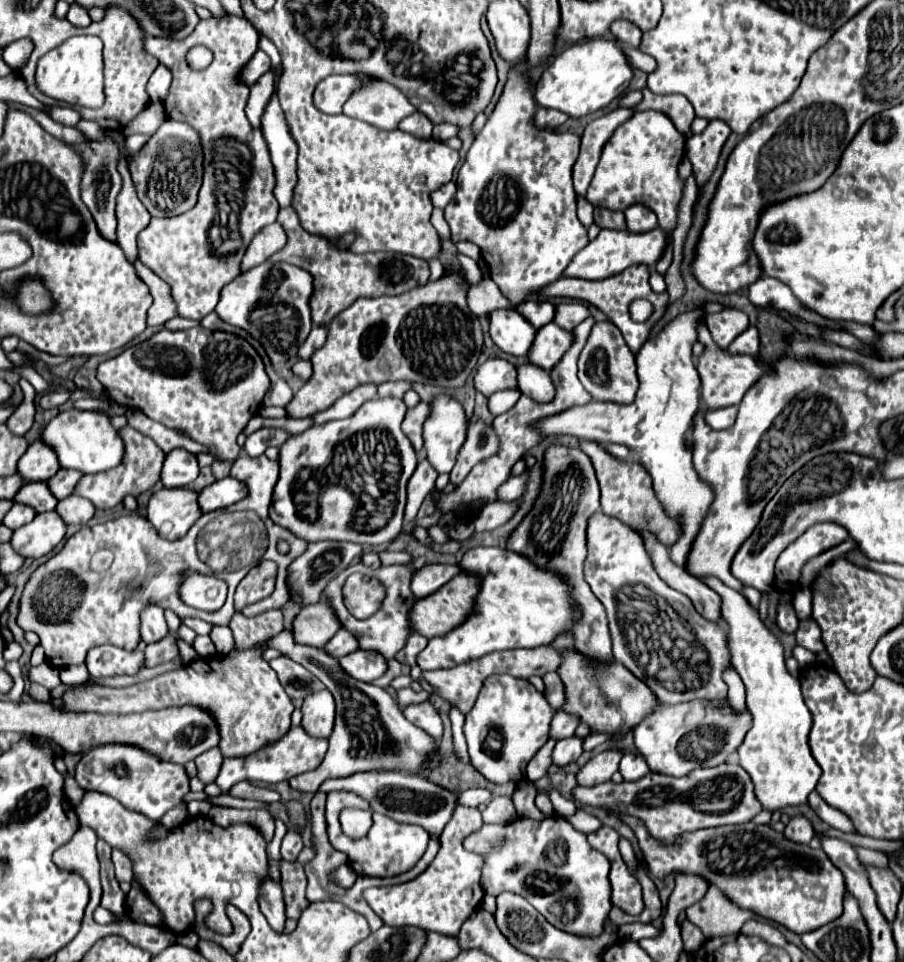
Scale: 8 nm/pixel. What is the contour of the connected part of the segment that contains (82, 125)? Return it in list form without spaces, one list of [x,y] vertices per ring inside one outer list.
[[[78,121],[76,129],[78,129],[88,141],[94,141],[94,139],[98,139],[98,137],[104,133],[104,129],[102,129],[100,125],[96,125],[94,121]]]

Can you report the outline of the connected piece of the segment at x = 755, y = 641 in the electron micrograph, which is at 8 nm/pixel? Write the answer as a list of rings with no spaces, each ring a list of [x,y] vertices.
[[[706,577],[704,583],[722,597],[722,617],[728,625],[732,665],[746,685],[746,703],[752,715],[752,729],[738,747],[740,767],[752,777],[756,797],[766,811],[804,805],[808,803],[808,795],[814,791],[822,769],[808,747],[812,715],[802,701],[800,681],[786,671],[780,641],[760,621],[744,595],[726,587],[716,577]]]

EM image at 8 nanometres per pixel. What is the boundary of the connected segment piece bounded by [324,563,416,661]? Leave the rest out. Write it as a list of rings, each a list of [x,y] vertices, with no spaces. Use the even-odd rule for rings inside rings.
[[[362,563],[358,565],[350,565],[348,569],[344,569],[336,579],[332,579],[328,583],[328,589],[324,589],[324,597],[328,597],[328,601],[332,601],[332,609],[336,609],[336,617],[340,617],[340,625],[344,629],[348,629],[350,633],[356,633],[356,637],[360,639],[360,649],[364,651],[376,651],[380,653],[386,661],[392,659],[406,643],[406,639],[410,637],[410,627],[408,627],[408,609],[412,607],[412,603],[416,601],[416,597],[412,597],[412,591],[410,591],[410,577],[412,577],[412,569],[410,567],[404,567],[404,565],[392,565],[392,567],[380,567],[376,571],[364,567]],[[348,573],[366,573],[366,575],[372,575],[376,577],[380,583],[384,583],[384,589],[386,589],[386,597],[380,605],[380,609],[368,617],[368,619],[354,619],[350,617],[350,613],[346,611],[344,603],[342,603],[342,585],[348,577]]]

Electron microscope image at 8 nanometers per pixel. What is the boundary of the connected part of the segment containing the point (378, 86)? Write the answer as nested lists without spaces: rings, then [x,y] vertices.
[[[362,81],[356,93],[344,103],[343,113],[378,129],[392,131],[398,123],[414,113],[416,107],[404,97],[404,93],[384,81]]]

